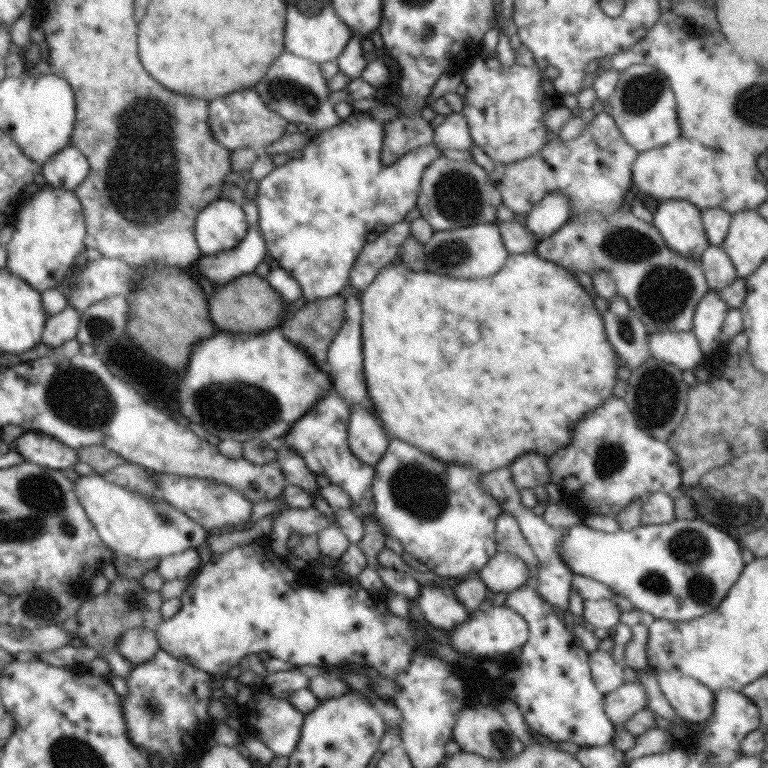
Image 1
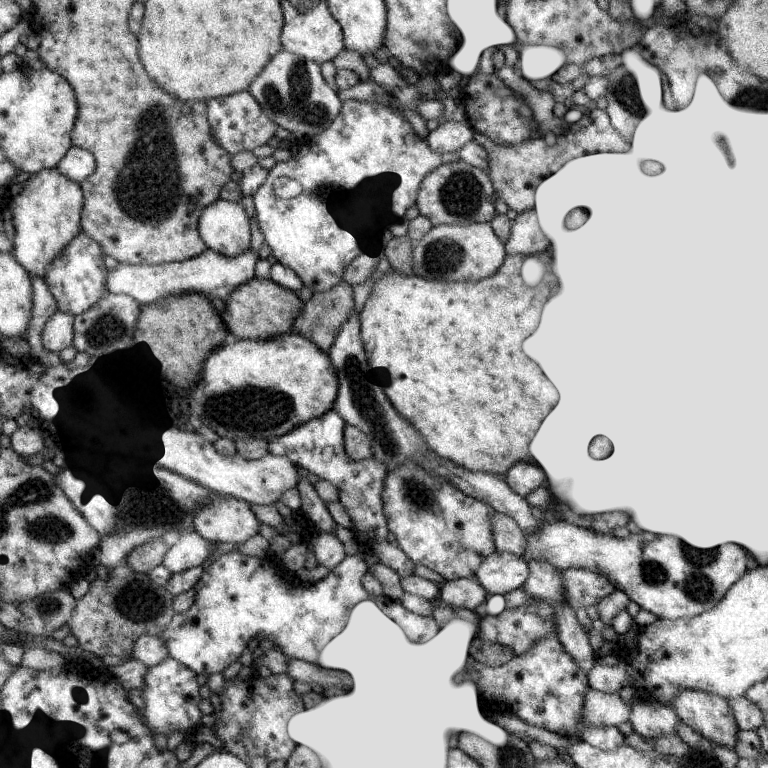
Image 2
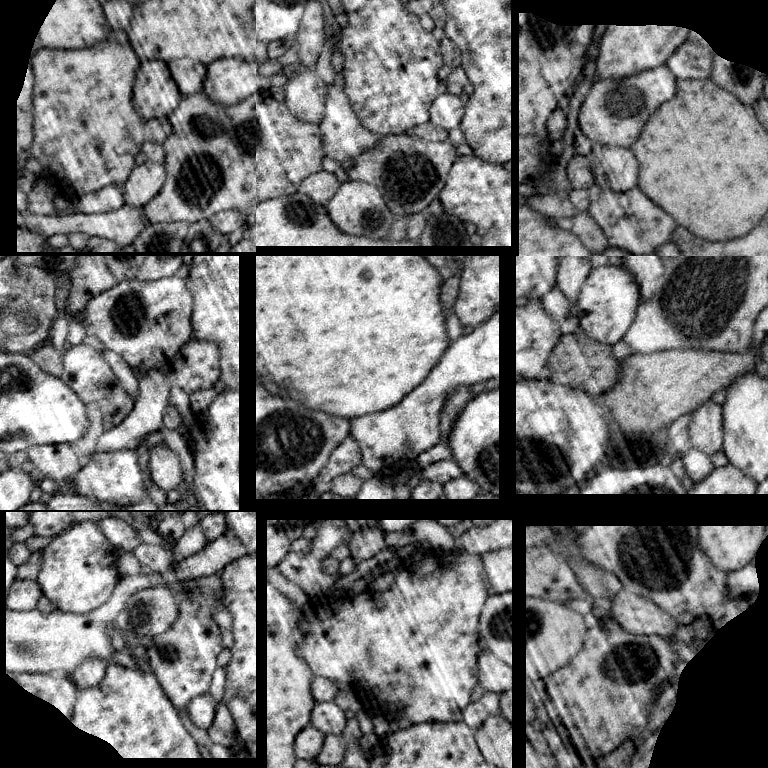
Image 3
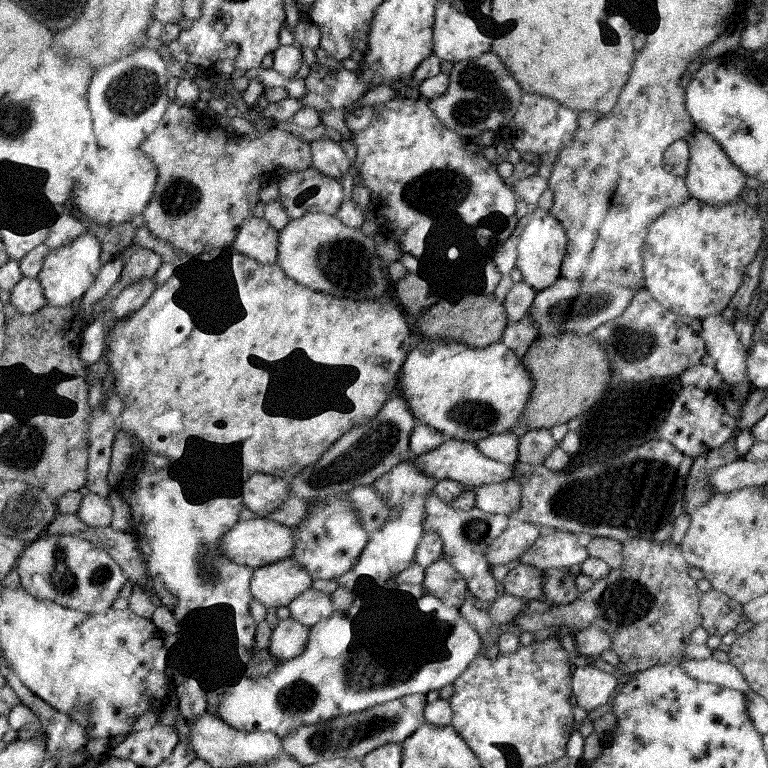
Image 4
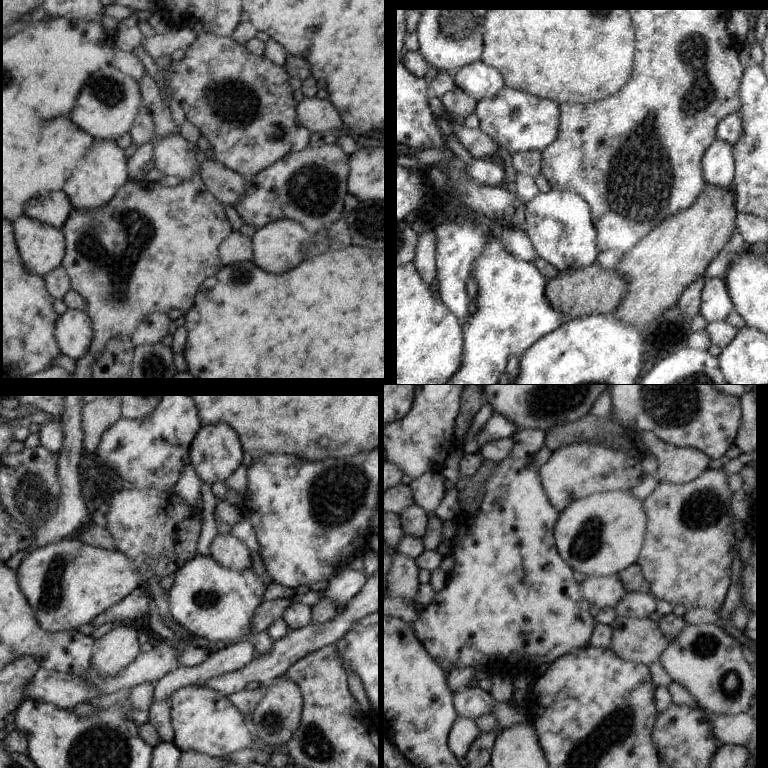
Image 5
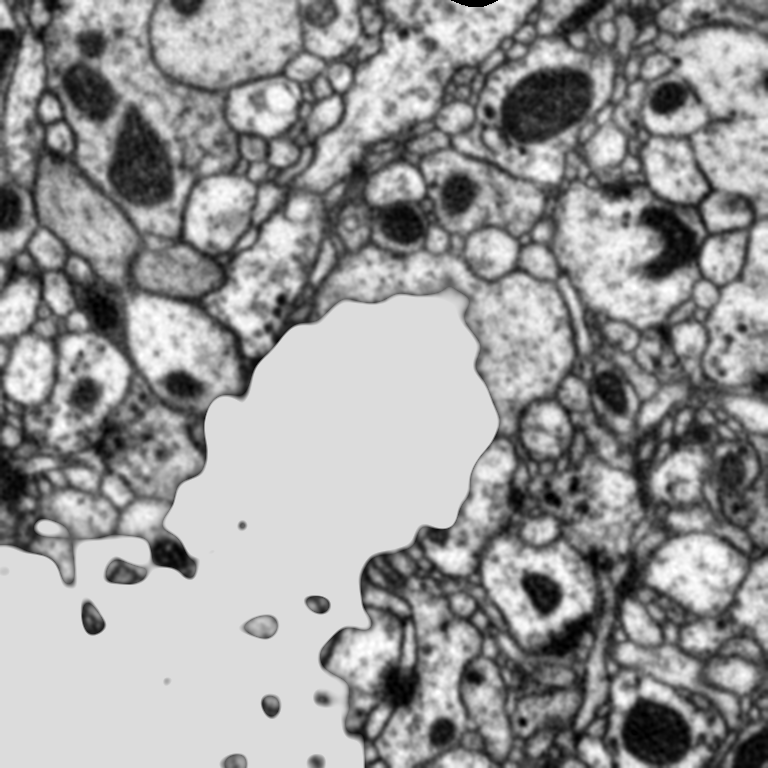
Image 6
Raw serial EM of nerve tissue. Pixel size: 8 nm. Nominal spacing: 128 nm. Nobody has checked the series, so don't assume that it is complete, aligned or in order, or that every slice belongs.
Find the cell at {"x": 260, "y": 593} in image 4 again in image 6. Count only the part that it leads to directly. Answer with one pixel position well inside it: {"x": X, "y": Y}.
{"x": 538, "y": 531}

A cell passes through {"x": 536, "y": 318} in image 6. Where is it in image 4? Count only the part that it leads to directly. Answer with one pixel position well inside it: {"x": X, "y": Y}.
{"x": 230, "y": 367}

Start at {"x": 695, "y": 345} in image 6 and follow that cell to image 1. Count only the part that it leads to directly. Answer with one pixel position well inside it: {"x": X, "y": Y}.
{"x": 710, "y": 314}

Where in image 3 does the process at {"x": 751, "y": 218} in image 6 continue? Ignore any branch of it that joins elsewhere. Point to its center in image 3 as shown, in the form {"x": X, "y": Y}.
{"x": 191, "y": 77}

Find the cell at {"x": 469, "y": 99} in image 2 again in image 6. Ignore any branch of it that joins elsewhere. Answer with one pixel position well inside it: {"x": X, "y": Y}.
{"x": 540, "y": 103}

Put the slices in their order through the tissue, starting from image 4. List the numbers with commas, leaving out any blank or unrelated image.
4, 2, 1, 3, 5, 6

